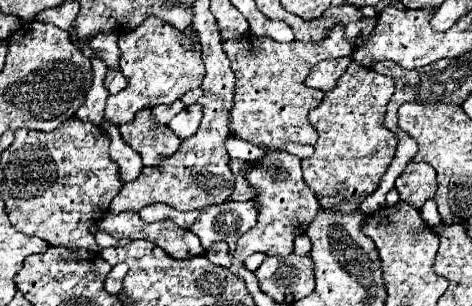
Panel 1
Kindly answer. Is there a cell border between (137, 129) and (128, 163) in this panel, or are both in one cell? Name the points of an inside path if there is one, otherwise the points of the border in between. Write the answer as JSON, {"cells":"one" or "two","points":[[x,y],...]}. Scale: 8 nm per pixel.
{"cells":"two","points":[[119,127],[122,140],[129,147],[132,147],[133,151],[137,152],[137,155],[141,156],[143,167]]}

